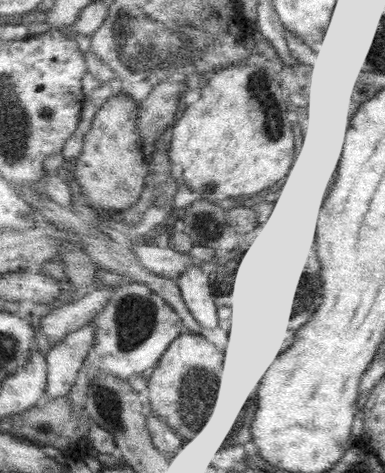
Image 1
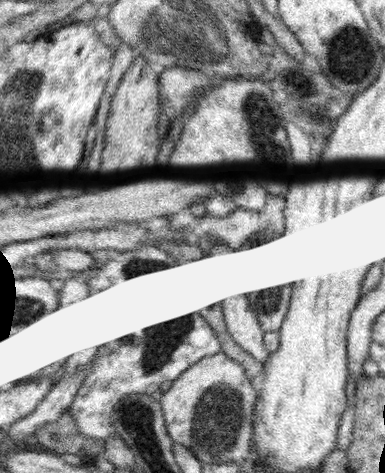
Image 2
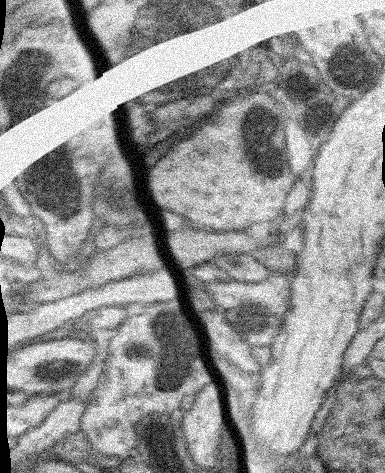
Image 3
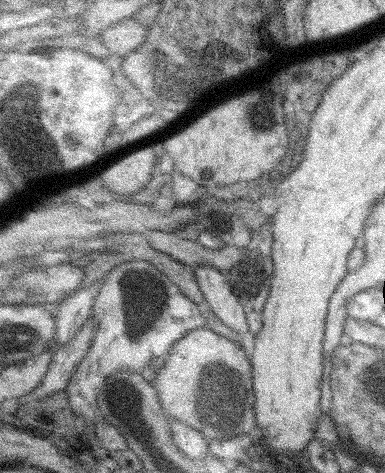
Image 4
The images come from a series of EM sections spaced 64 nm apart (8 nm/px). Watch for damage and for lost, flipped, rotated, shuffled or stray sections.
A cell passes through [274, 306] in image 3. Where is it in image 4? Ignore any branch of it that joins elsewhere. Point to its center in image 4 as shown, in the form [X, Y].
[189, 253]

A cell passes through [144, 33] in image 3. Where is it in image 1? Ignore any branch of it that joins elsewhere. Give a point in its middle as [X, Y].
[176, 17]

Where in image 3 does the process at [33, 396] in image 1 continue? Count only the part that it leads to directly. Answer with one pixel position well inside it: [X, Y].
[15, 421]

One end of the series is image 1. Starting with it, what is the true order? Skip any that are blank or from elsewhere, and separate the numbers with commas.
1, 4, 2, 3

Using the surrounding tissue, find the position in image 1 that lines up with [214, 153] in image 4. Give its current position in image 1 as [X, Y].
[221, 170]

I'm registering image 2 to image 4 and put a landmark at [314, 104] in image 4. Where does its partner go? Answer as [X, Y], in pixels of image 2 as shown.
[321, 139]

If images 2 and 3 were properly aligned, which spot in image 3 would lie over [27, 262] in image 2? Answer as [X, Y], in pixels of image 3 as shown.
[58, 325]

